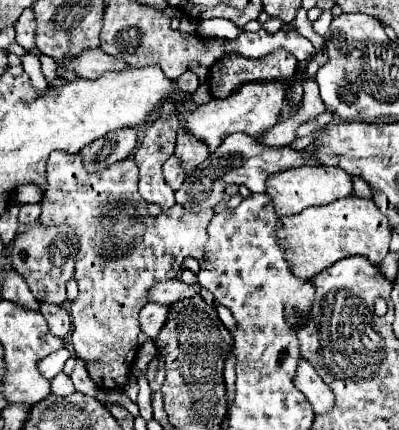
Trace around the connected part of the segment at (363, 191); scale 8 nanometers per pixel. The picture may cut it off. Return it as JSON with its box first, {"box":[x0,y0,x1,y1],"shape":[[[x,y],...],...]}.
{"box":[353,177,373,199],"shape":[[[353,177],[353,183],[355,183],[355,195],[357,195],[357,197],[363,197],[363,199],[371,199],[371,197],[373,197],[373,191],[371,191],[371,187],[365,183],[365,179]]]}

